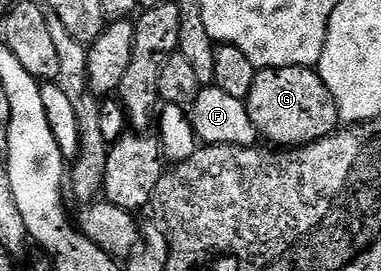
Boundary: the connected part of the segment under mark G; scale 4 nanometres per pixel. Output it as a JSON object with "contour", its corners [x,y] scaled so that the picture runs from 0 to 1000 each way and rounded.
{"contour":[[[806,244],[677,262],[643,380],[677,498],[732,546],[787,546],[866,509],[898,461],[879,354],[858,339],[829,255]]]}

